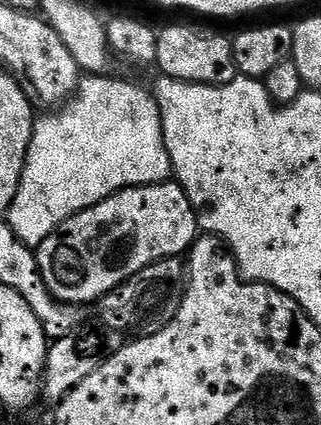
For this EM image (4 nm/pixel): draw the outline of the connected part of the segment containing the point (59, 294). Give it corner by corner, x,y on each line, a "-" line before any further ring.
178,183
142,184
139,188
122,188
107,200
101,200
96,206
68,218
51,236
44,238
44,242
36,250
38,269
44,278
44,286
48,286
48,290
60,304
87,306
93,300
94,303
101,301
103,296
111,295
127,282
141,277
154,263
189,253
199,235
198,219
192,210
192,202
188,202
188,194
184,194

